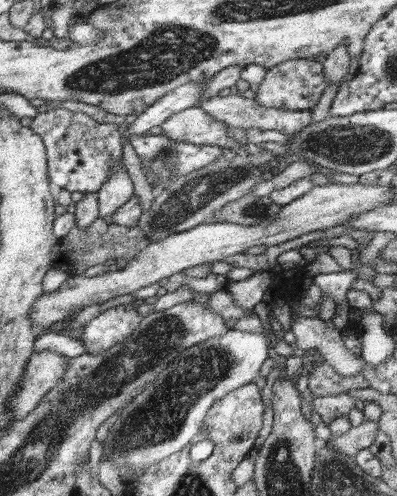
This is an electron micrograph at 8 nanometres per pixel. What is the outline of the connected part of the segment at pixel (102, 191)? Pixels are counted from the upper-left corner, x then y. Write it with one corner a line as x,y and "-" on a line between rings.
125,165
114,167
97,193
99,194
99,219
114,224
112,221
114,212
134,196
132,180

